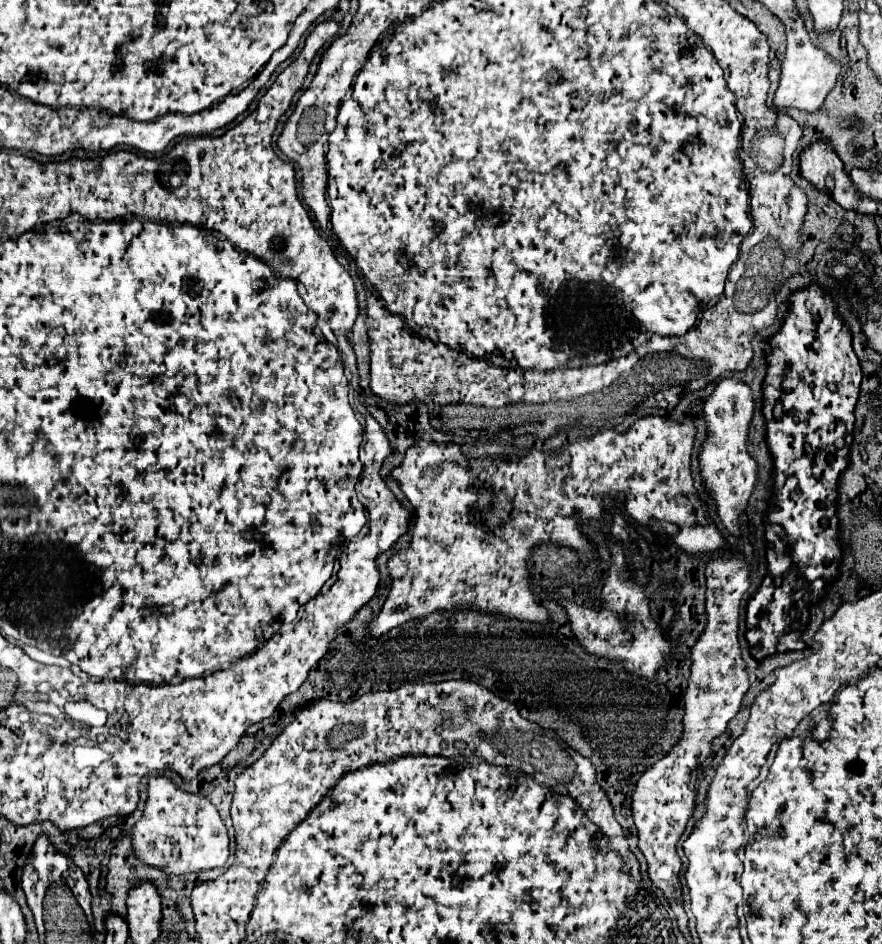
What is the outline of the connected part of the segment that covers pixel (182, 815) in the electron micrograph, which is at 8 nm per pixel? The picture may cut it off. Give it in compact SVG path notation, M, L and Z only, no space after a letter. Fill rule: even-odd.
M153 776L149 782L145 812L141 820L133 826L133 848L139 860L143 860L145 864L157 866L167 874L185 874L185 872L201 872L215 866L223 866L229 858L229 836L217 808L207 798L177 788L175 782L167 776Z

